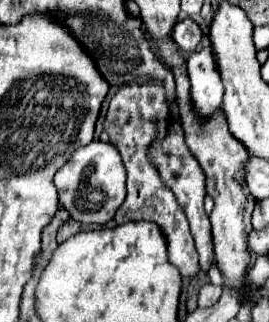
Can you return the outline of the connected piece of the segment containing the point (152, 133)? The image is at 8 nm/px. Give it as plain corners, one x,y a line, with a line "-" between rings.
143,83
143,85
127,85
117,91
117,95
109,103
107,119
105,119
105,131
111,137
111,143
117,147
123,165
127,169
127,199
119,207
115,221
119,225
127,221
151,221
159,225
165,241
167,241
167,253
171,265
179,269
179,273
185,279
193,279
199,273
199,255
193,243
193,235
189,231
187,217
179,203
175,201
175,195
167,185
163,185
155,165
149,161
149,147
155,141
163,141
167,135
167,129
171,125
171,113
167,95
161,83

